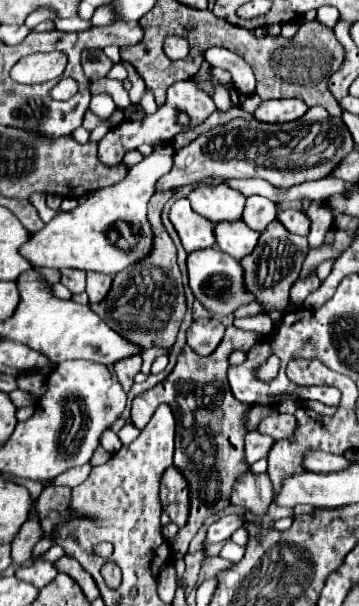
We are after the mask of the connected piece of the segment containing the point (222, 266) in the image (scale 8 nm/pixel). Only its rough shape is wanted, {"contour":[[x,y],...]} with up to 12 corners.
{"contour":[[220,249],[188,255],[194,297],[214,313],[252,301],[242,265]]}

